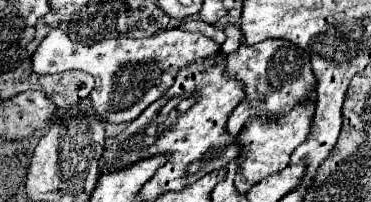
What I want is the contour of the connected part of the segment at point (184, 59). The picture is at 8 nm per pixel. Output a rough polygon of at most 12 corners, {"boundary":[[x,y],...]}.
{"boundary":[[52,29],[42,75],[89,72],[103,124],[133,122],[183,66],[219,52],[199,32],[93,44]]}

